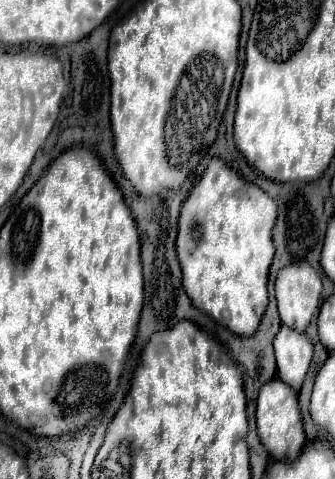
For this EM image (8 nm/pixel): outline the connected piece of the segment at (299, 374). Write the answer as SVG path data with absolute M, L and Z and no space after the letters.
M282 326L282 330L274 338L274 352L278 364L278 378L298 392L312 362L310 340L306 338L306 334Z

